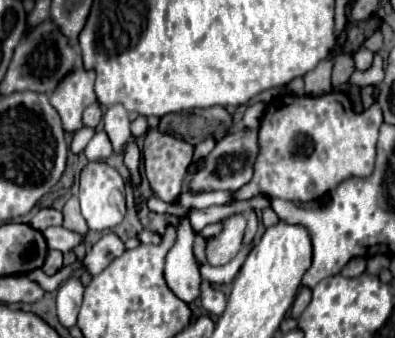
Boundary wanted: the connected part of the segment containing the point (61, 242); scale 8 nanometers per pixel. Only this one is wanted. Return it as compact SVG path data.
M52 226L52 228L44 230L44 238L46 238L46 244L48 244L50 250L60 250L60 252L74 250L78 244L84 242L82 234L70 232L62 226Z

